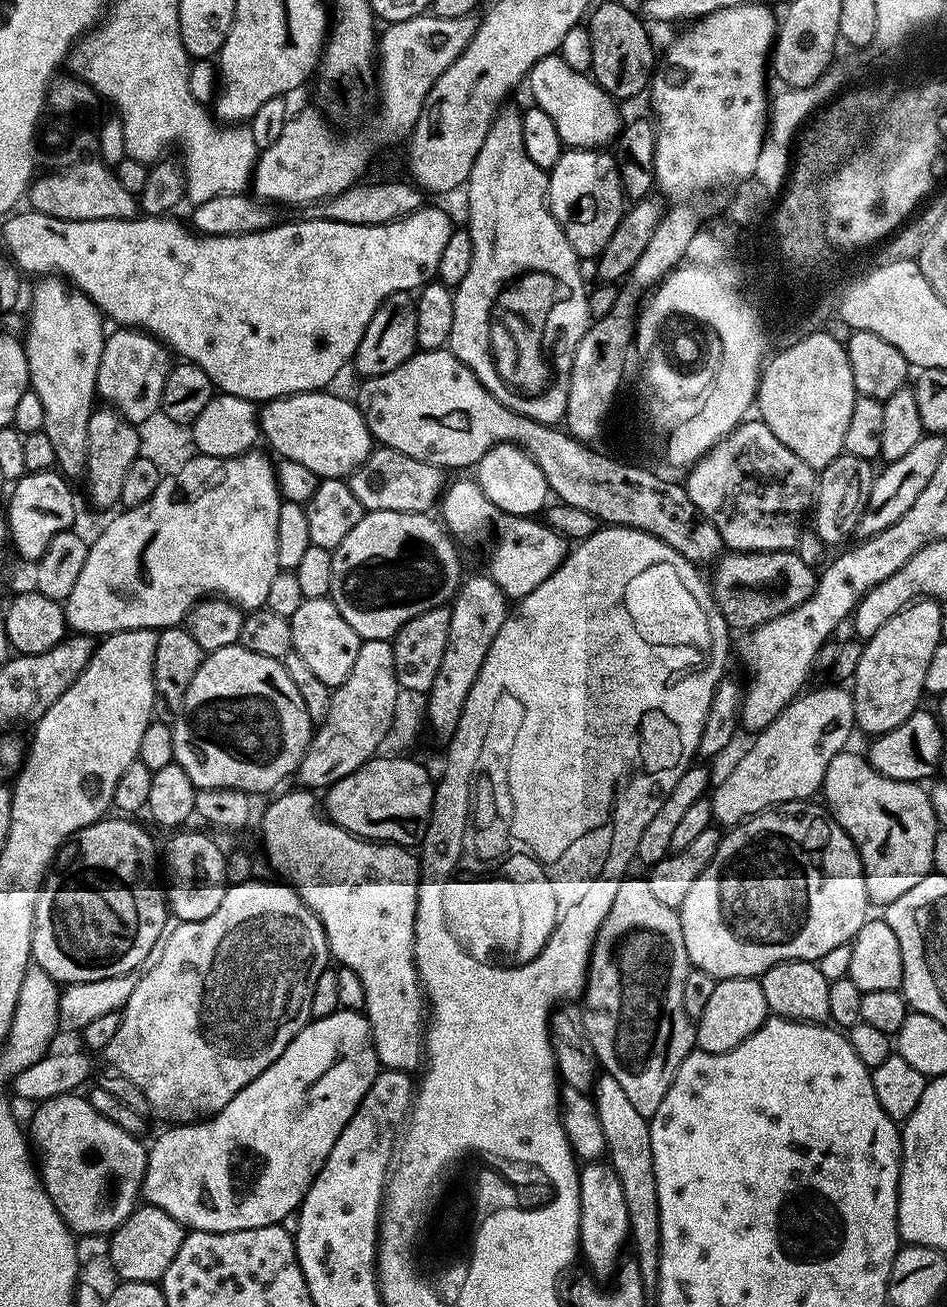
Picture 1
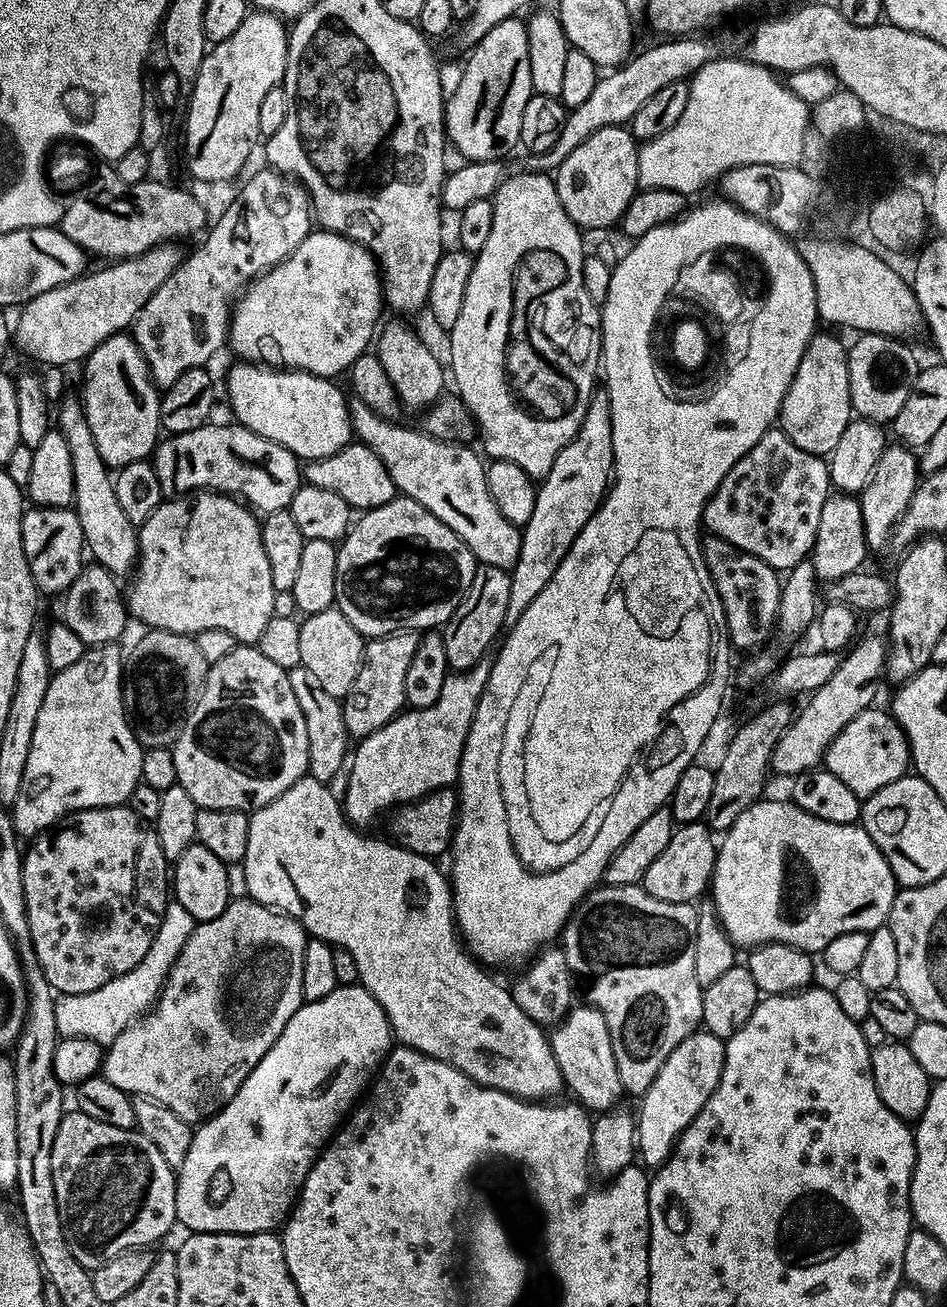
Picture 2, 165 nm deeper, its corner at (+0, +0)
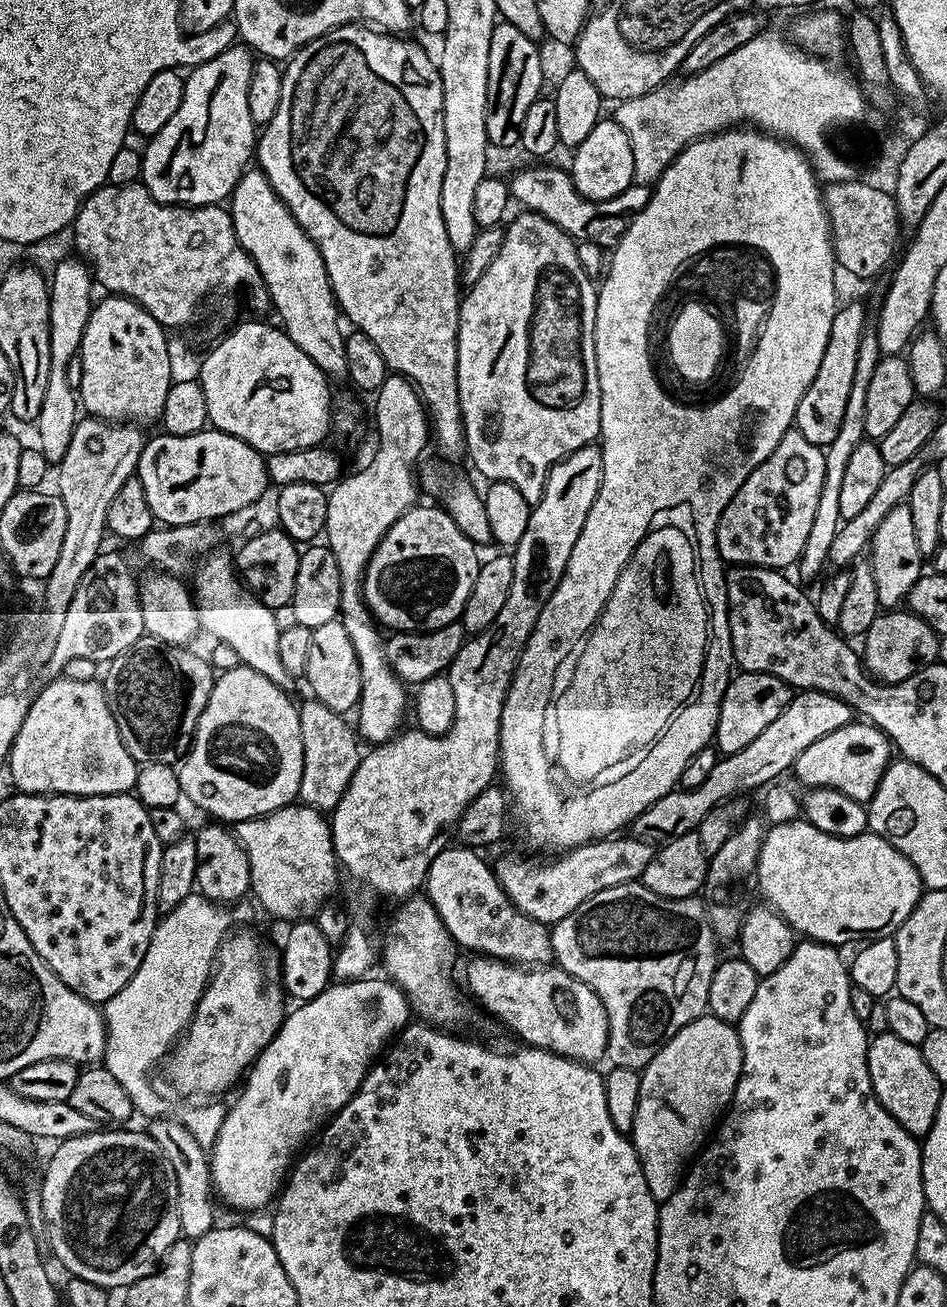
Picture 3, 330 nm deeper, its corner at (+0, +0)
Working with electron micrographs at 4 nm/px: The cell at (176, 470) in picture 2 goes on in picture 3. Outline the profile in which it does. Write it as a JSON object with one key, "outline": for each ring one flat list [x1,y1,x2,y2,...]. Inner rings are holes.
{"outline":[[215,430,185,436,159,435,145,443,135,475,142,482,142,490,146,490,146,502,150,502,153,521,161,525,202,524,212,520,220,522,224,516,258,502,258,498,262,498,263,492,270,487,265,457,254,450,254,446,242,442,242,438]]}

